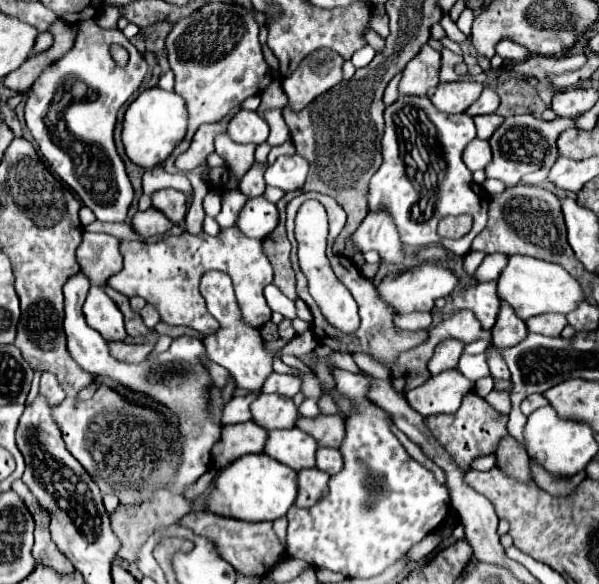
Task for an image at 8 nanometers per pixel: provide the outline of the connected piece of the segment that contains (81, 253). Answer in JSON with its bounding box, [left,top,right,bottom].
[76,232,122,286]

